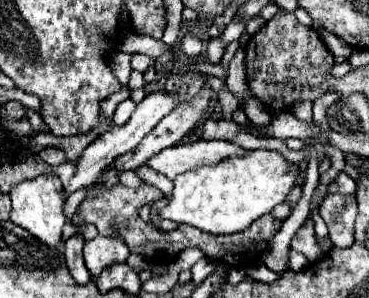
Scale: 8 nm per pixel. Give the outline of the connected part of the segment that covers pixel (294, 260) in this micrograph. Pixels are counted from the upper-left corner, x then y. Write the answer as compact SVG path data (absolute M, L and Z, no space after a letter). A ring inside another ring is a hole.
M290 249L290 255L288 255L288 265L292 271L302 271L308 267L308 259L302 255L302 253L296 253Z

